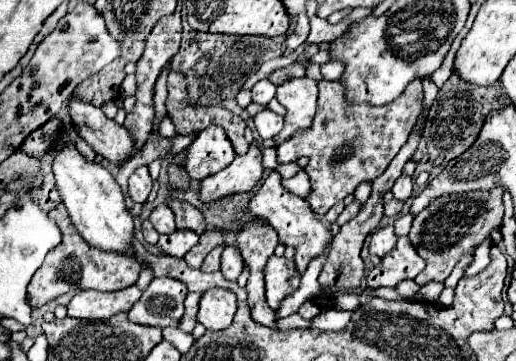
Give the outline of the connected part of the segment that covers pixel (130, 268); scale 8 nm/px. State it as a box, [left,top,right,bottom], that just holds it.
[28,204,142,308]

